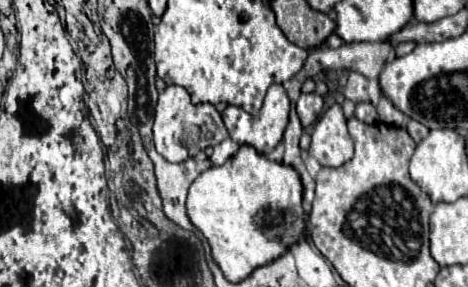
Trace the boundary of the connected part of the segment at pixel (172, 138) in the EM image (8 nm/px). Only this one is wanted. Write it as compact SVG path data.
M167 86L155 106L155 124L153 124L153 144L157 152L169 162L183 162L193 158L199 150L207 146L217 146L227 138L225 124L221 114L213 104L191 104L189 92L181 86Z

